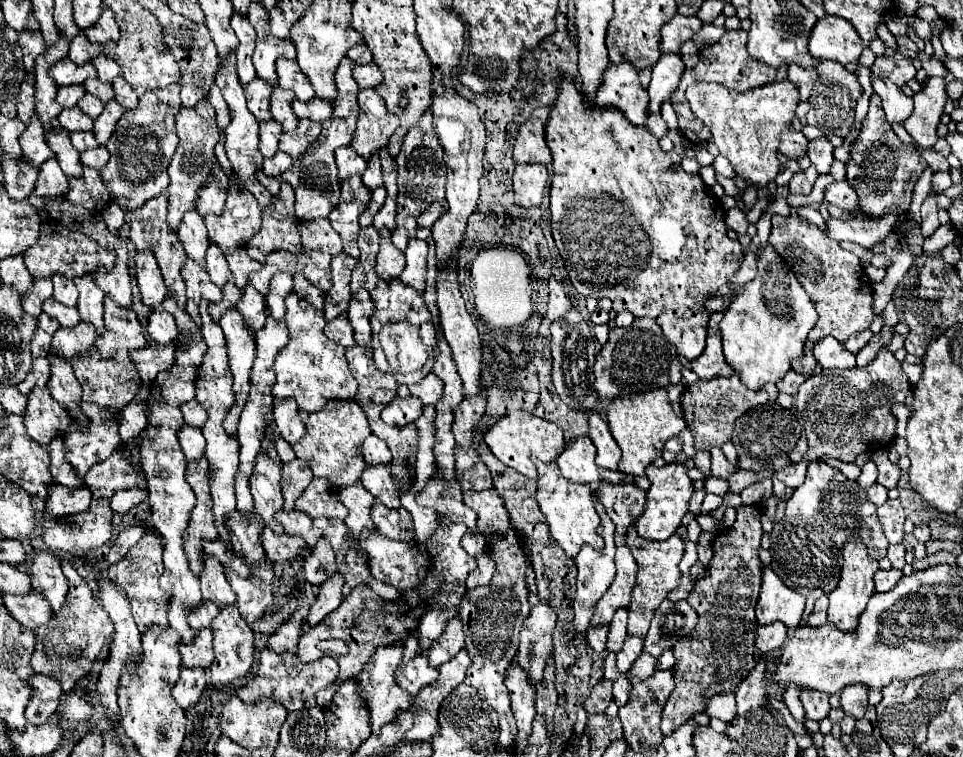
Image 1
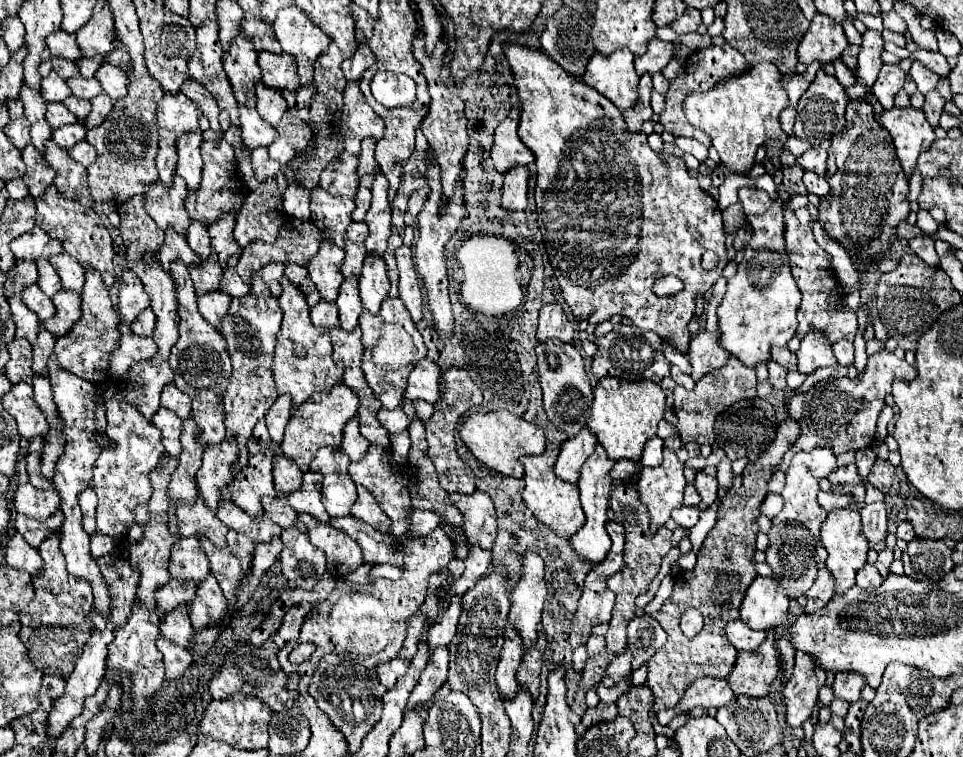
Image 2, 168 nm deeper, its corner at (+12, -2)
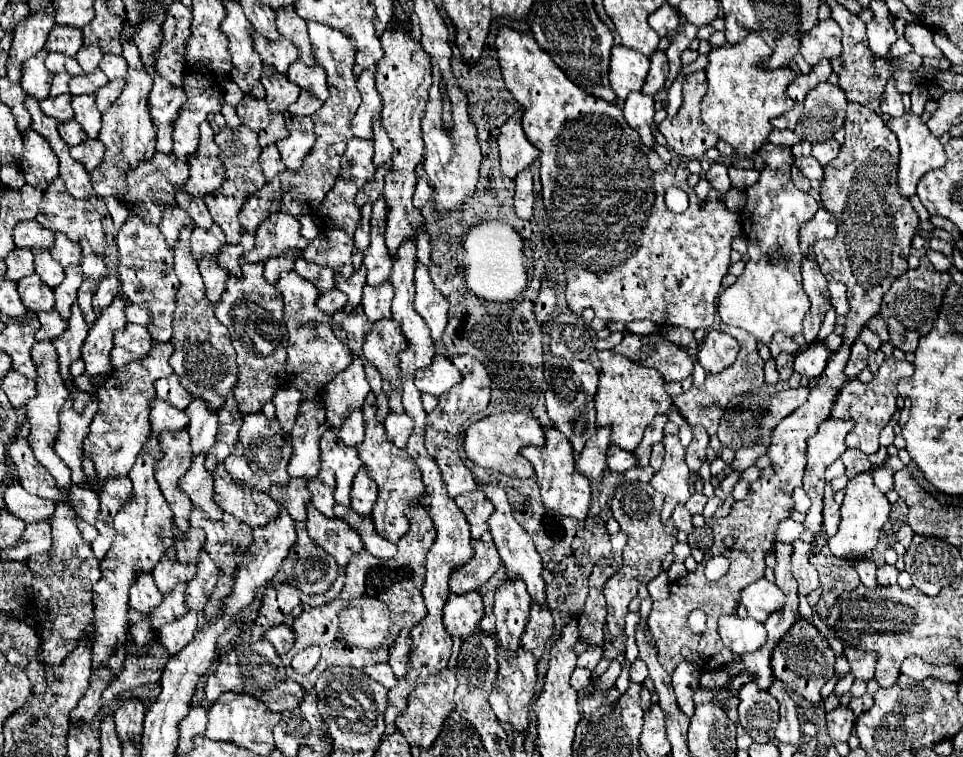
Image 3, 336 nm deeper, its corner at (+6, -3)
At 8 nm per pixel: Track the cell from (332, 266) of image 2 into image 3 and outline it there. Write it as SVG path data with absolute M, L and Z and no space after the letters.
M322 228L320 236L316 236L310 242L310 246L302 252L302 256L318 266L330 266L342 278L350 278L354 272L352 250L354 250L354 240L346 236L344 230Z

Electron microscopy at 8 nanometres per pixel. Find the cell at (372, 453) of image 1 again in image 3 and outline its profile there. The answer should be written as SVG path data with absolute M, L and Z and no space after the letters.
M352 412L352 416L348 416L348 420L344 420L344 428L340 428L340 440L350 448L356 448L358 444L364 442L362 412Z

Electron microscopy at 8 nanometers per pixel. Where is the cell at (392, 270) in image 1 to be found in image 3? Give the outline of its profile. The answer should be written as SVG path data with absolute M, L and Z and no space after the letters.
M384 282L380 286L364 286L362 308L370 322L378 322L382 318L390 318L390 304L392 304L394 288L392 282Z

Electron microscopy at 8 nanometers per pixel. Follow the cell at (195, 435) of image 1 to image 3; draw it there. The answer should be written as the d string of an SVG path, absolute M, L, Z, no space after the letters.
M156 398L152 402L152 432L160 436L162 432L180 432L188 426L188 416L176 408L172 408L168 402Z

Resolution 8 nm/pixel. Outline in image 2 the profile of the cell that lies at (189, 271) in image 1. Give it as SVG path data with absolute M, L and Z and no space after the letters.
M166 231L166 239L164 239L164 245L160 247L158 251L158 259L164 267L164 271L170 269L170 263L174 259L182 259L184 263L192 265L192 263L200 263L198 255L194 255L194 251L190 251L190 245L186 243L186 237L184 235L178 235L176 231Z

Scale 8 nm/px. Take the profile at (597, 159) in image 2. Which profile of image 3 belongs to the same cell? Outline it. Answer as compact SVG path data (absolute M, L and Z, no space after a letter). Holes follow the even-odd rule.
M506 26L500 28L498 38L496 38L496 50L498 50L498 60L500 60L500 68L502 68L502 76L506 82L506 88L512 92L512 96L520 102L520 106L524 108L524 118L522 118L522 126L526 132L526 138L540 150L540 180L542 180L542 198L544 198L544 206L546 206L546 214L548 214L548 222L550 222L550 230L552 230L552 238L558 246L558 250L564 254L562 262L564 262L564 274L566 274L566 302L570 306L572 312L582 312L584 308L592 308L596 318L602 318L606 322L630 322L630 320L652 320L654 324L668 324L668 326L684 326L688 330L698 330L704 324L712 324L714 316L716 316L716 302L718 302L718 294L722 288L722 278L728 274L728 268L732 264L730 260L730 244L734 240L734 236L740 232L742 222L738 222L738 214L730 212L724 202L720 200L700 200L694 192L694 188L688 186L686 178L688 178L688 168L672 168L670 164L664 164L658 154L644 146L640 136L628 126L622 108L618 108L616 104L610 104L602 98L596 98L588 92L584 92L578 84L574 84L558 66L556 62L536 44L536 40L532 40L530 34L522 34L516 30L510 30ZM676 186L680 190L684 190L690 198L690 206L686 212L682 214L674 214L666 208L664 204L664 194L666 188Z

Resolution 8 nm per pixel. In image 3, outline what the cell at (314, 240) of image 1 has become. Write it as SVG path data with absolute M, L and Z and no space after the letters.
M272 214L256 230L256 244L244 254L246 262L266 262L268 258L282 256L286 252L302 252L310 240L300 234L300 222L290 214Z

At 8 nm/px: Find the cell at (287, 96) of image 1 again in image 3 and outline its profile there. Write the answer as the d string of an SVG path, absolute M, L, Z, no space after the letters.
M264 68L260 82L266 88L266 104L270 112L288 112L288 106L300 96L300 88L296 88L296 84L292 84L286 76L276 76L272 68Z

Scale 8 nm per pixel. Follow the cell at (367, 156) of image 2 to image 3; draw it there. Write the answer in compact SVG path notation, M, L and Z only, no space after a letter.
M376 120L376 128L374 128L374 164L380 166L380 164L388 162L390 156L392 156L390 138L382 128L382 122Z

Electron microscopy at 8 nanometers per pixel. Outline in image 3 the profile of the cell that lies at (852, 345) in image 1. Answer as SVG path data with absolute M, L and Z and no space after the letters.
M856 340L856 342L852 344L852 348L850 348L850 360L848 360L844 372L846 372L846 376L852 380L852 378L856 378L866 366L868 366L868 348L866 348L860 340Z

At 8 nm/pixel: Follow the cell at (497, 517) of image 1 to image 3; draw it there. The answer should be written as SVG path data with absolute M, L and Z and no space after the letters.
M482 490L460 494L456 498L456 504L460 506L460 510L464 512L464 516L466 516L468 524L470 524L472 538L480 538L482 534L490 532L488 518L492 516L494 506L492 506L492 502L486 498L486 494Z

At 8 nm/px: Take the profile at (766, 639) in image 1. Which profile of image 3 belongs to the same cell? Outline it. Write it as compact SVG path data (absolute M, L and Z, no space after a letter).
M722 616L718 620L718 632L726 648L734 654L756 652L766 644L766 628L762 622L740 616Z

